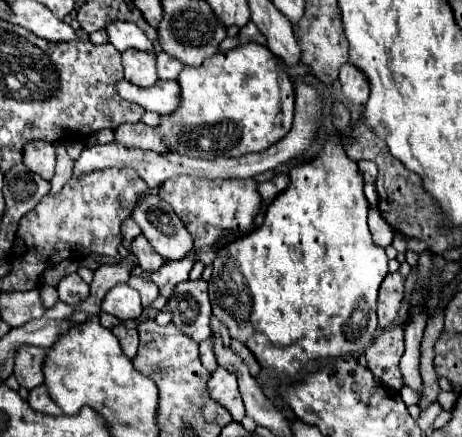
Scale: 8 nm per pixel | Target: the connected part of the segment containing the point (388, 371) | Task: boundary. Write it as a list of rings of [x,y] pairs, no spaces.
[[[404,324],[382,330],[374,344],[364,352],[368,368],[388,386],[402,390],[404,380],[400,374],[400,356],[404,354]]]

